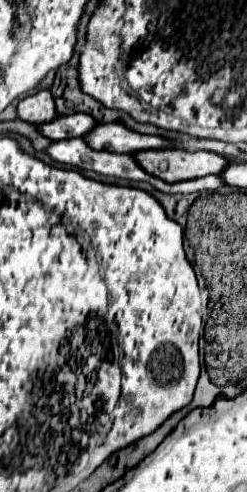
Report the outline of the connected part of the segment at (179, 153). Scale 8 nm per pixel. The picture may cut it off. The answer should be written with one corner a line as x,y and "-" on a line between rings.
179,147
137,151
133,157
141,169
145,169
153,177
159,177
165,183
187,181
211,173
219,175
227,165
227,159
217,153
209,153
209,151
191,153

